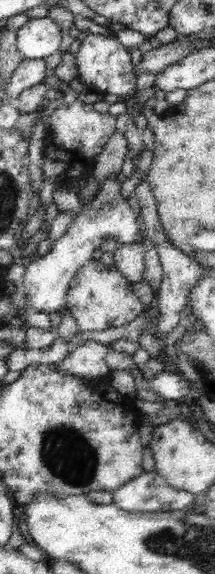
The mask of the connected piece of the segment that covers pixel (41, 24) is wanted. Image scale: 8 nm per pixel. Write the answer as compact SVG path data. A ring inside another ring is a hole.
M50 17L29 19L16 34L16 47L23 59L44 60L60 51L62 29Z

